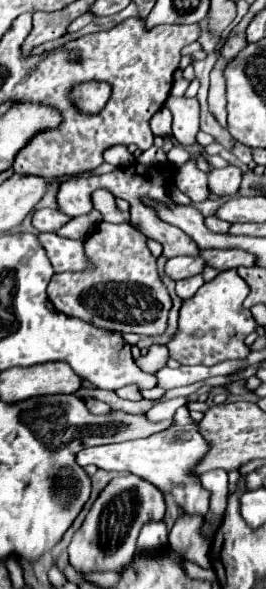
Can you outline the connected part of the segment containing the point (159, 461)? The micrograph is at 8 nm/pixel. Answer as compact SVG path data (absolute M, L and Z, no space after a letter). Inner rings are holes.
M181 407L177 409L173 425L167 427L165 431L153 433L143 439L133 439L133 441L123 441L123 443L113 443L113 445L101 445L101 447L89 447L77 453L77 463L81 467L93 463L99 469L105 471L125 471L133 473L153 485L161 493L171 493L175 503L187 513L187 515L205 515L205 489L201 487L199 475L193 473L193 467L201 463L205 453L209 453L211 445L203 439L203 435L197 429L197 423L193 423L189 409ZM193 481L193 485L187 485Z

